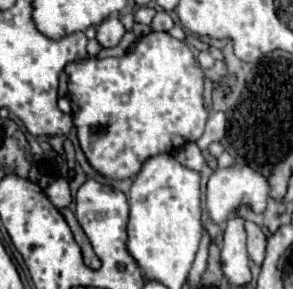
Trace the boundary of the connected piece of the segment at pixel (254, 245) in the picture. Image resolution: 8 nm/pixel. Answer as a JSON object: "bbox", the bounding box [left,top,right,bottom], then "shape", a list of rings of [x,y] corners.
{"bbox":[244,220,266,264],"shape":[[[246,220],[244,222],[246,234],[248,234],[248,256],[252,258],[252,262],[260,264],[260,260],[264,260],[264,248],[266,248],[266,236],[260,230],[258,224]]]}

